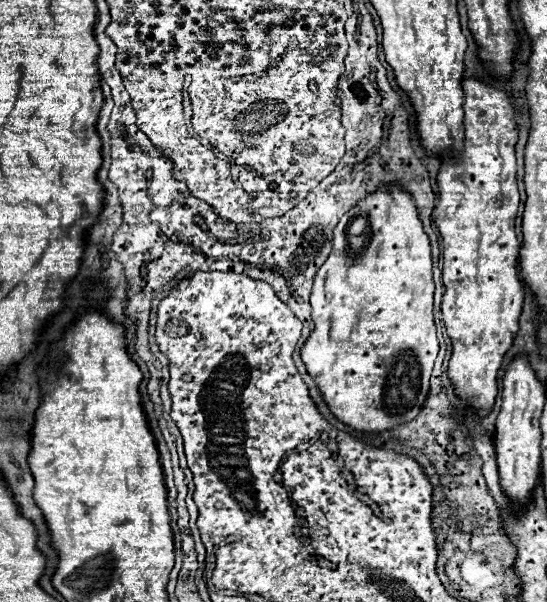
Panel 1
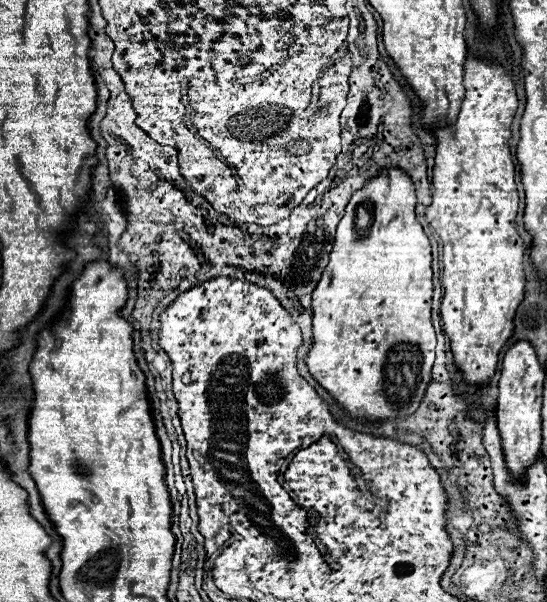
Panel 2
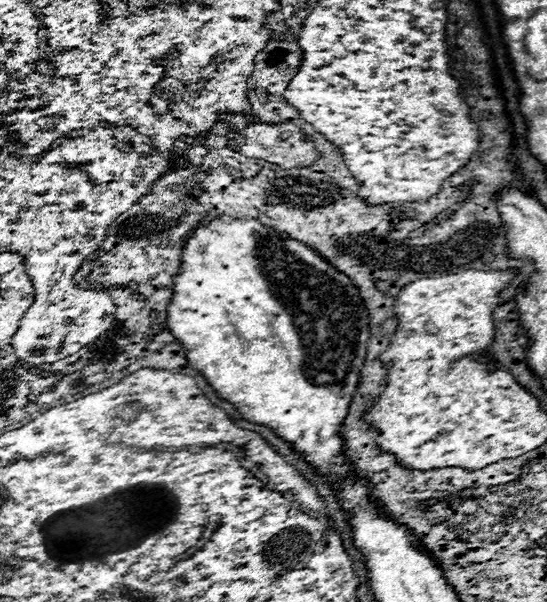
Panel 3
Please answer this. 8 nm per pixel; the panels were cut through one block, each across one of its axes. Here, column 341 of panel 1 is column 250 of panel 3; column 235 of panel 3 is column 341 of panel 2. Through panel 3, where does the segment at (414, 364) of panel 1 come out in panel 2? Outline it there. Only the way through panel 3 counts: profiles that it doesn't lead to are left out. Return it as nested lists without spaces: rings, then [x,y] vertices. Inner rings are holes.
[[[400,168],[382,170],[370,178],[346,206],[330,262],[312,292],[314,342],[306,356],[310,374],[354,418],[406,418],[418,410],[434,364],[436,334],[430,322],[432,254],[430,242],[414,214],[416,196],[412,178]]]

